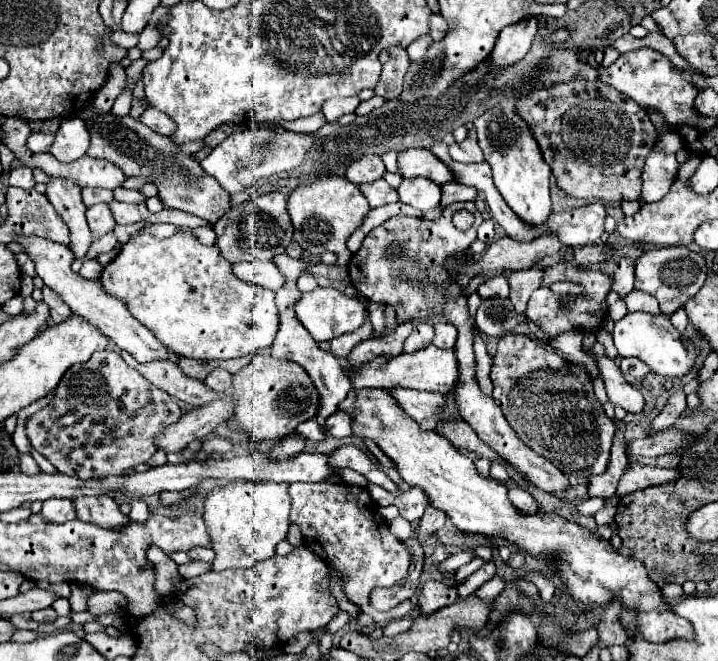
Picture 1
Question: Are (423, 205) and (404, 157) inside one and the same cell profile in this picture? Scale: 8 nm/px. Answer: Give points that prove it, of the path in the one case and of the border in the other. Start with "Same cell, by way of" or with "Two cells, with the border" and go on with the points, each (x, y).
Two cells, with the border (403, 178), (412, 178), (415, 176), (427, 177), (428, 179), (434, 181), (434, 183), (437, 183), (441, 186)

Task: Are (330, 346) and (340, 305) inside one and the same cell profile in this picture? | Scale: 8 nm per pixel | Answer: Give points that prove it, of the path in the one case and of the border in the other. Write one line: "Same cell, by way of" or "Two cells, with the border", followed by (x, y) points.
Two cells, with the border (319, 344), (334, 339), (335, 336), (360, 329), (363, 324), (366, 324), (368, 311)

